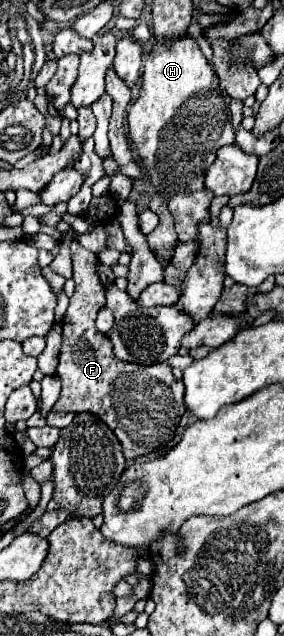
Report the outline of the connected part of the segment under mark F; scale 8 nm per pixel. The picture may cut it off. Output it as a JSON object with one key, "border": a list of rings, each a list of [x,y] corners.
{"border":[[[74,228],[62,234],[62,238],[72,238],[72,266],[76,292],[70,300],[70,310],[66,312],[60,362],[56,376],[62,382],[62,392],[54,404],[54,412],[92,412],[100,416],[116,434],[124,448],[126,460],[132,460],[142,454],[152,454],[168,446],[174,436],[174,430],[184,414],[184,384],[176,380],[172,368],[164,364],[140,366],[120,362],[112,354],[112,342],[106,334],[100,334],[94,326],[98,310],[104,306],[104,284],[98,276],[98,256],[90,250],[84,250],[78,244],[78,234]]]}

